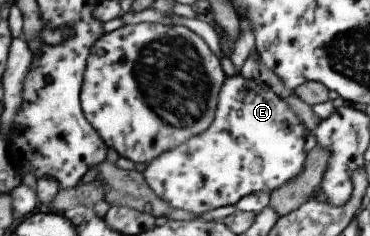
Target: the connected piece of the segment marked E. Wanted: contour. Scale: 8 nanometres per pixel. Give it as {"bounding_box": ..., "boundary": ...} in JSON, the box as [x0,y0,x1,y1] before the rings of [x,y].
{"bounding_box":[141,74,306,215],"boundary":[[[240,74],[224,78],[218,92],[212,123],[204,132],[196,134],[188,141],[172,150],[166,150],[158,158],[150,160],[141,173],[146,185],[166,202],[171,209],[182,209],[194,215],[227,205],[236,205],[236,202],[256,192],[272,192],[288,184],[302,172],[306,153],[303,145],[306,137],[306,128],[298,114],[288,108],[272,90],[255,80],[246,80]]]}

